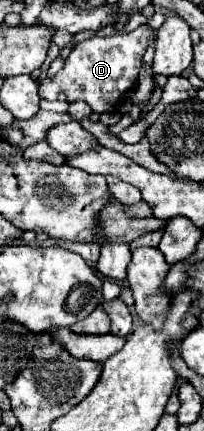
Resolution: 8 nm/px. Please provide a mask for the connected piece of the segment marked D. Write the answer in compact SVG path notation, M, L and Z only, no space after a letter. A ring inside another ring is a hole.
M141 25L131 33L99 37L93 35L81 43L75 43L69 57L65 59L63 69L49 81L41 81L39 95L43 99L55 101L57 95L65 95L69 103L85 101L95 113L115 113L127 93L137 85L143 53L149 45L149 29Z

